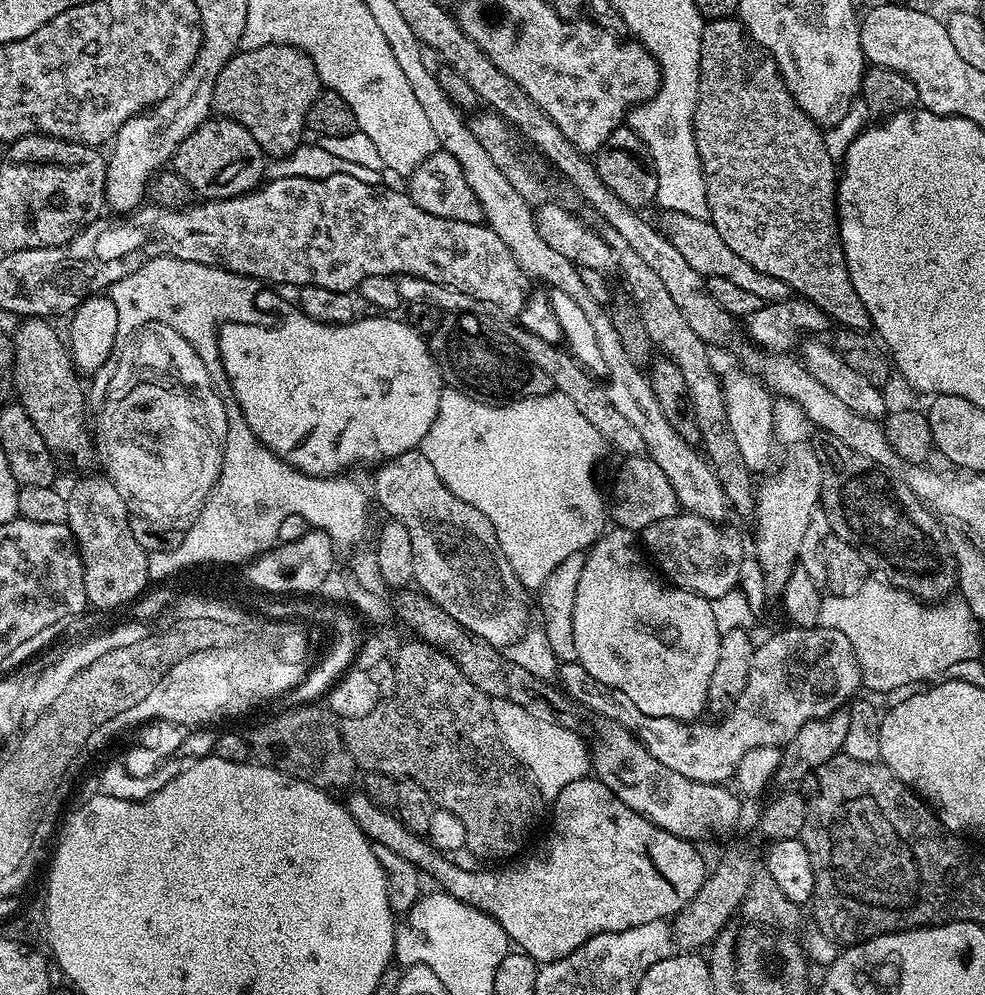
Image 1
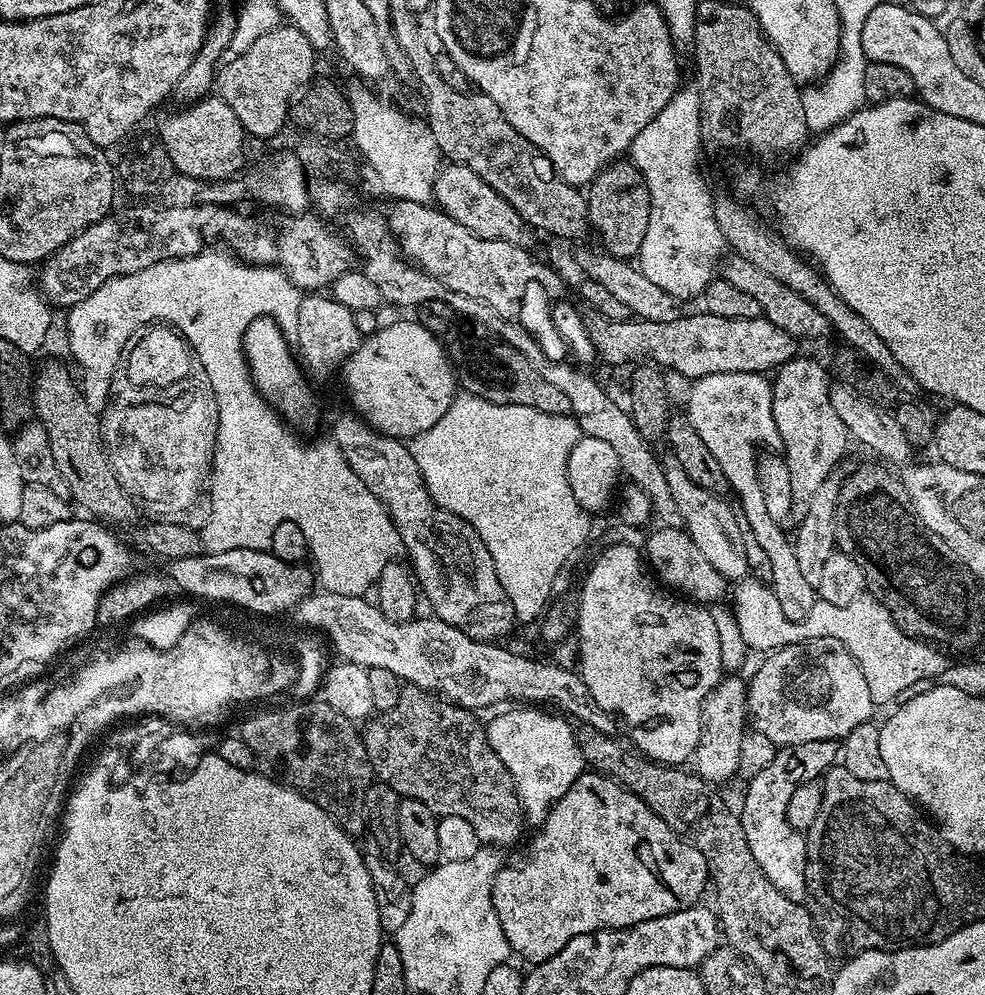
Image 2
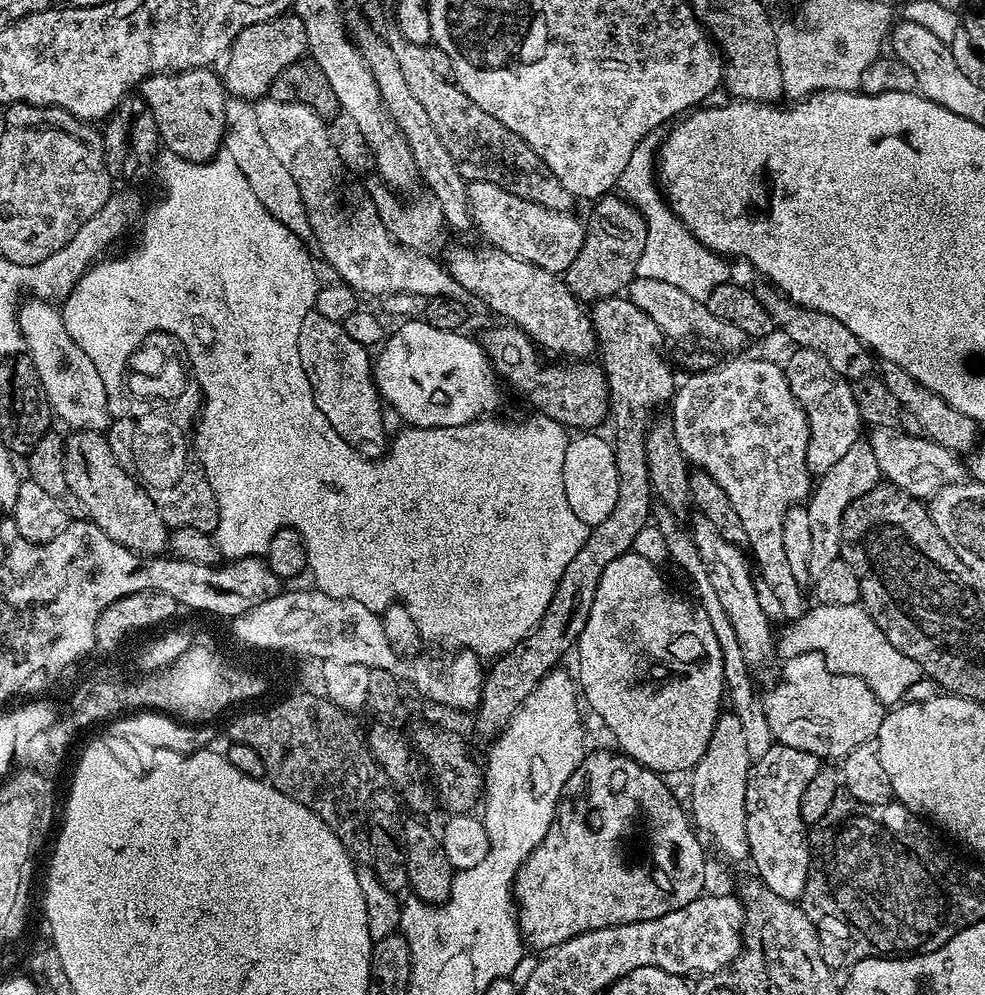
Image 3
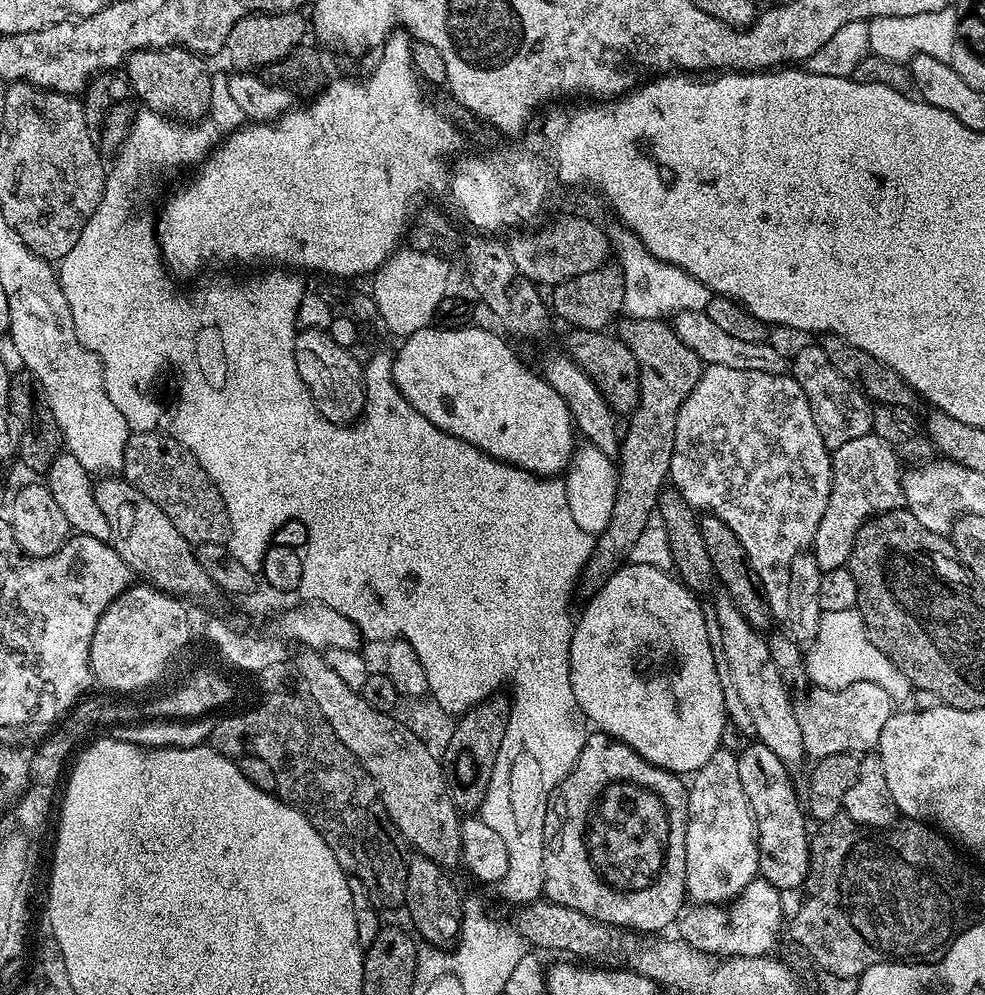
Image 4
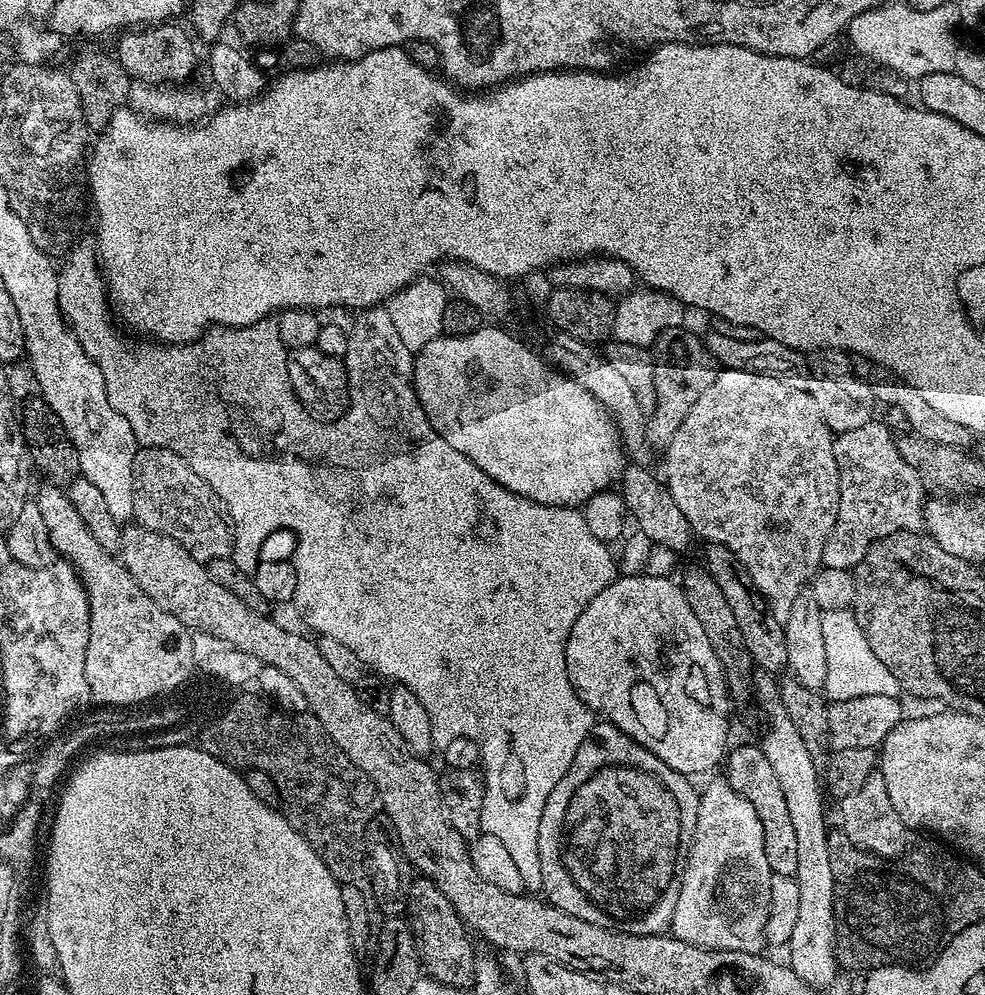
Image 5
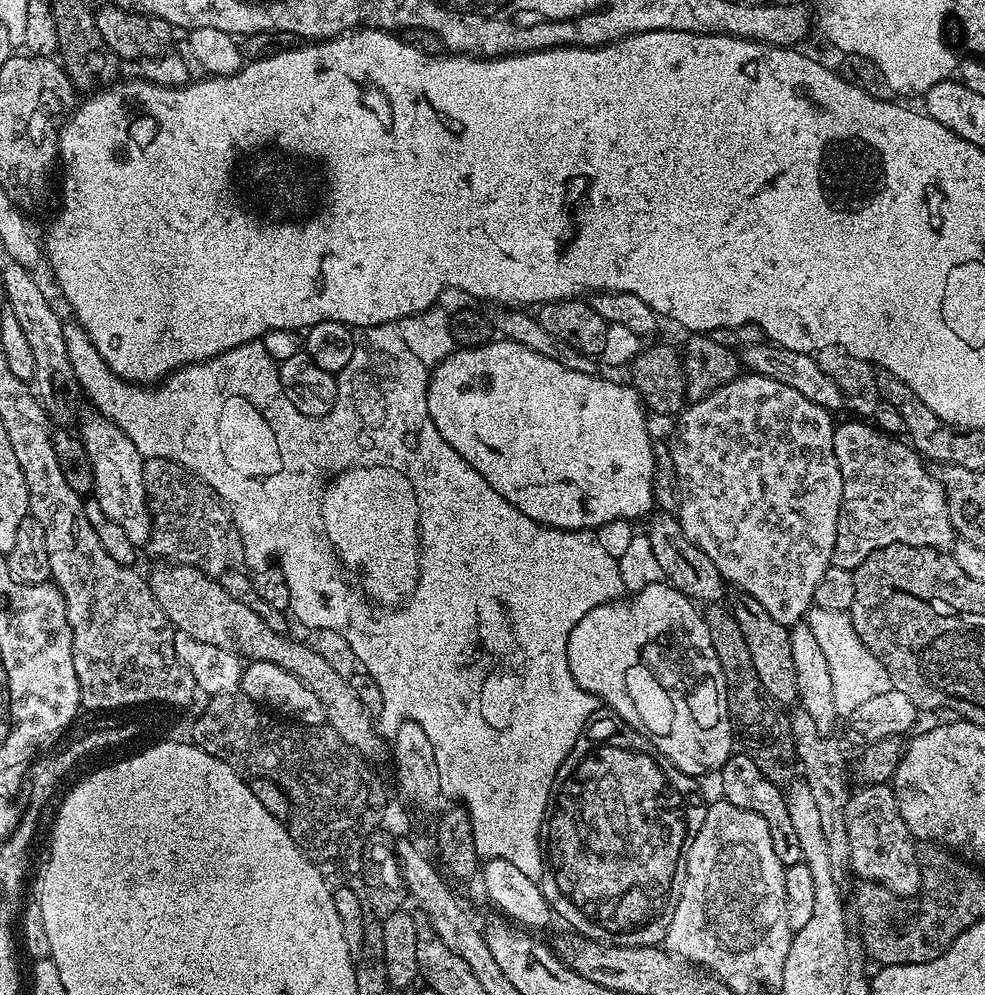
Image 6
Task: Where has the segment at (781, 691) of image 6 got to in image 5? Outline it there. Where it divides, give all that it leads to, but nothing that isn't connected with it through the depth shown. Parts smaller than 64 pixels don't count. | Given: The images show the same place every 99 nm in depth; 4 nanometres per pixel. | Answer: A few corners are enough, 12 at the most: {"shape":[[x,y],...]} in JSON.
{"shape":[[729,548],[703,563],[734,613],[753,665],[788,667],[784,625]]}

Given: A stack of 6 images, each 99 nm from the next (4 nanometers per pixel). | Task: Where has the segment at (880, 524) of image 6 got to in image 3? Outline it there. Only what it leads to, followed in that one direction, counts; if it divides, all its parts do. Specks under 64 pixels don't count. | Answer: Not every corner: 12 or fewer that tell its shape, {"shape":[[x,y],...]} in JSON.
{"shape":[[858,442],[815,481],[806,501],[809,577],[840,559],[842,518],[882,477]]}

